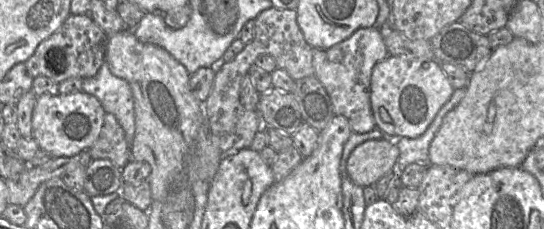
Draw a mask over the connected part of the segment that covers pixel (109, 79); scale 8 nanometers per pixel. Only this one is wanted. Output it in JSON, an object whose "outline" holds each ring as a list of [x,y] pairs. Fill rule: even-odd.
{"outline":[[[104,62],[95,76],[83,79],[82,91],[95,96],[105,112],[116,117],[130,146],[135,133],[135,115],[129,83],[113,75]]]}

